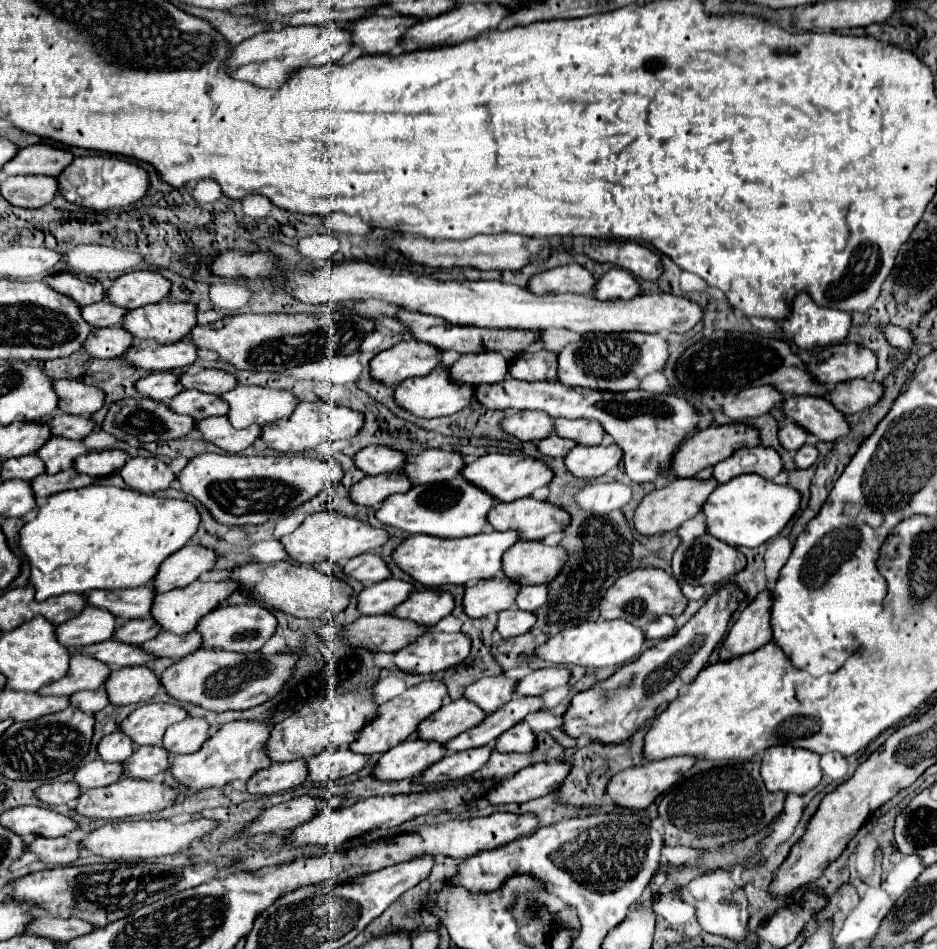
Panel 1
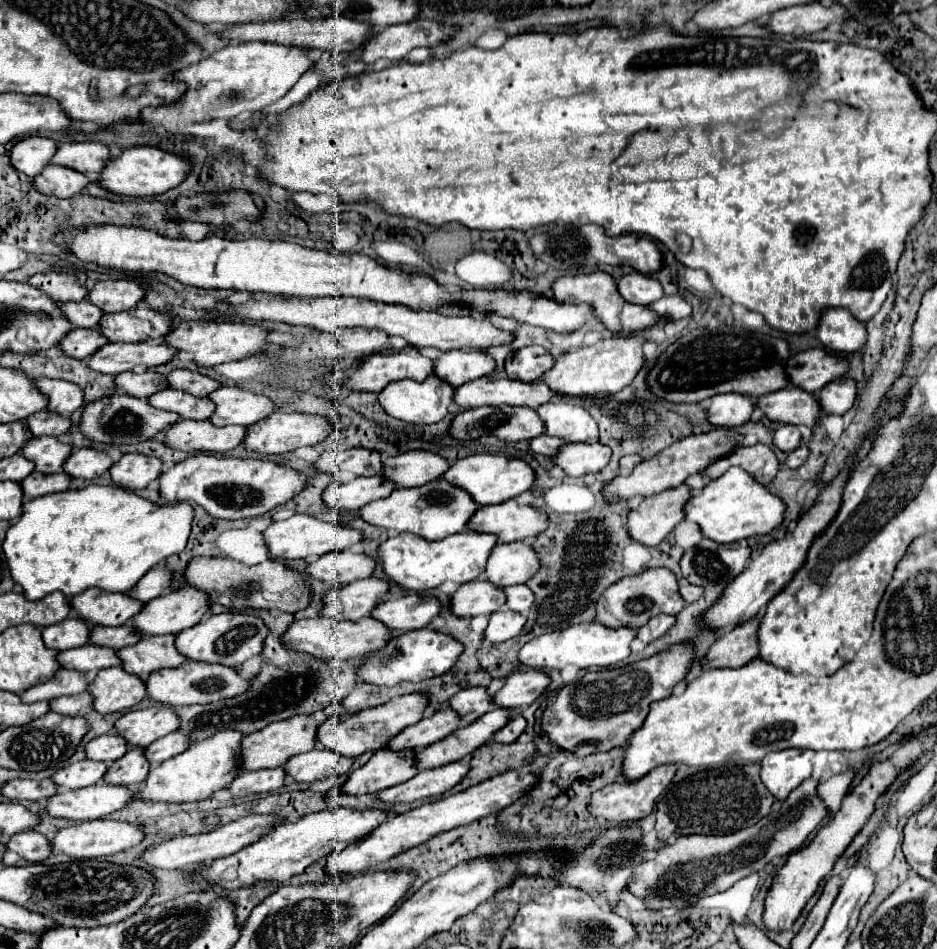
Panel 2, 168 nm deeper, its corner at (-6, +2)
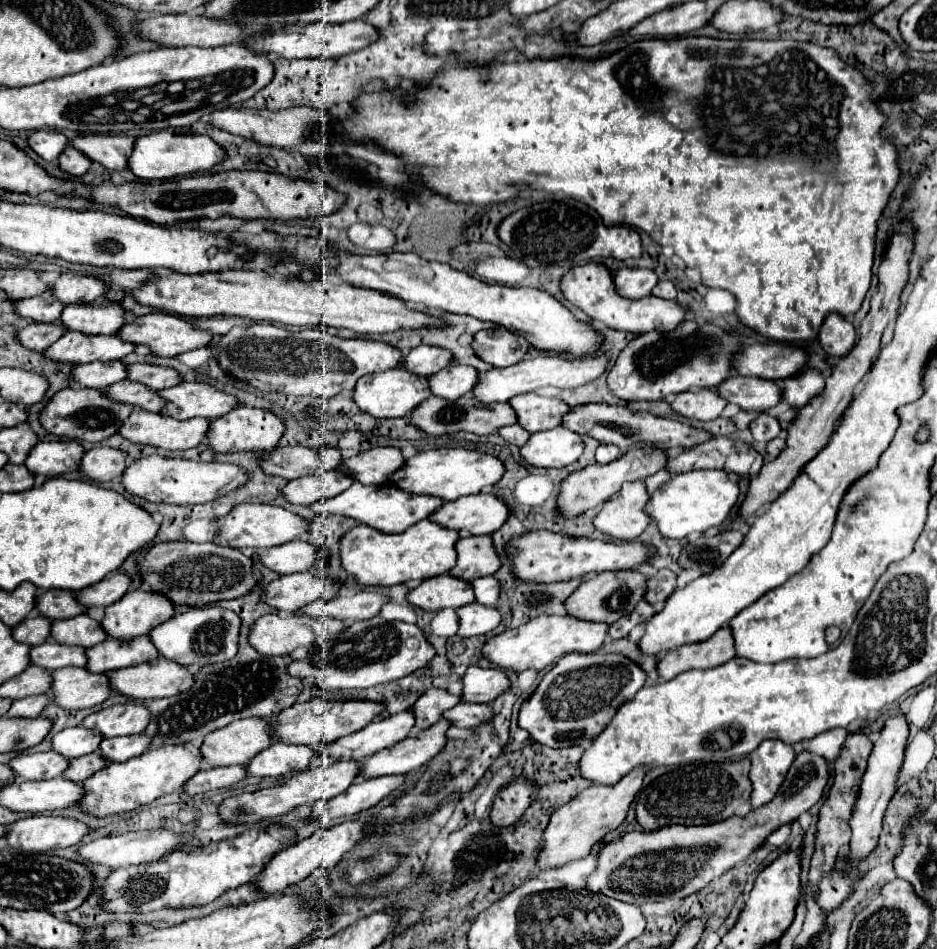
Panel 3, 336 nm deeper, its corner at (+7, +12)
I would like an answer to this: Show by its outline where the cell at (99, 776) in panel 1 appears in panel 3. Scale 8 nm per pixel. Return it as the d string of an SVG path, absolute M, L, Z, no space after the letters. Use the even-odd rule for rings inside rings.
M36 752L36 754L18 754L10 760L10 768L16 776L24 780L48 780L60 776L68 768L68 758L58 756L56 752Z

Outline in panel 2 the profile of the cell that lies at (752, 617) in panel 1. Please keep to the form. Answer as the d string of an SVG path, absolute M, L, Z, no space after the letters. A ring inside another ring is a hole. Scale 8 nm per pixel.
M759 616L753 622L741 622L731 632L723 634L701 660L703 666L711 668L739 668L759 656Z

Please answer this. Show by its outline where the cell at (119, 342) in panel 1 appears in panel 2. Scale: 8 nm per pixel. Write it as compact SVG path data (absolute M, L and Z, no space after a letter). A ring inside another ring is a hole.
M73 330L69 332L59 348L77 360L85 360L91 358L91 354L95 354L95 350L99 350L99 346L105 346L107 338L103 338L101 330Z

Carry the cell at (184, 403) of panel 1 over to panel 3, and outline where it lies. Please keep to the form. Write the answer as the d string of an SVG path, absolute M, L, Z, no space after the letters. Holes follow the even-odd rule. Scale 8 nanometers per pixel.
M122 380L118 384L110 384L110 388L102 390L110 400L114 402L124 402L134 406L136 410L148 410L148 412L158 412L164 406L164 400L150 388L138 382Z

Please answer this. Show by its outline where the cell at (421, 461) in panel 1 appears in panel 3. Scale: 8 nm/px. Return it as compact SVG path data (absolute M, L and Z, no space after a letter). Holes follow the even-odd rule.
M378 446L342 460L338 470L342 472L346 468L346 472L350 472L350 476L360 484L384 484L386 478L402 466L402 462L404 456L398 448Z

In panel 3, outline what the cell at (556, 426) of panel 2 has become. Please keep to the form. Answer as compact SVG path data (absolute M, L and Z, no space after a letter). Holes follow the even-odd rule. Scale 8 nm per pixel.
M520 394L508 400L518 416L518 424L528 432L550 430L562 424L562 416L570 412L570 406L558 398L546 398L538 394Z

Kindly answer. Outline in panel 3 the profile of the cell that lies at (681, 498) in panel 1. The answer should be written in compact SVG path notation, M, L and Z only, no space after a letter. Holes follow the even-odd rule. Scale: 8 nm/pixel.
M626 482L620 492L604 502L594 526L616 540L636 540L650 524L650 518L644 514L648 500L650 496L642 482Z

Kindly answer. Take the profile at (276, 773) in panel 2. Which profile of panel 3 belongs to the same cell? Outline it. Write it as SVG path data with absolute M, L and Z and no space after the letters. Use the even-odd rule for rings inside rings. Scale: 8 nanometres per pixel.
M224 766L224 768L206 768L198 770L190 780L184 784L186 794L200 794L210 792L216 788L228 788L246 776L242 766Z

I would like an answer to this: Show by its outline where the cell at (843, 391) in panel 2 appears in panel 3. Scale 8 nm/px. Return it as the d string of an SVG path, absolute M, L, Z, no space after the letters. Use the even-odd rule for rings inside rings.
M802 368L798 376L782 382L782 400L788 402L792 408L806 406L814 396L818 396L824 388L824 378L818 370Z

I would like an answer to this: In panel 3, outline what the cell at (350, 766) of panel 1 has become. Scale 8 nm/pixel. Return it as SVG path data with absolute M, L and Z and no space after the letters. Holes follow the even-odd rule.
M272 744L258 752L250 762L246 762L246 774L250 776L282 776L288 772L306 770L314 750L308 746L294 744Z

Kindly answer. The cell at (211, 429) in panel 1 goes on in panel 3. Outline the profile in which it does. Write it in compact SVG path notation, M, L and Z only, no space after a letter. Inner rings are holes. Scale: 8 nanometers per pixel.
M132 412L128 416L128 420L124 420L122 428L120 428L120 436L124 436L126 440L134 442L134 444L148 444L154 448L164 448L164 450L186 450L186 448L194 448L198 446L208 432L208 424L210 420L206 418L190 418L190 420L174 420L170 416L162 416L158 412Z

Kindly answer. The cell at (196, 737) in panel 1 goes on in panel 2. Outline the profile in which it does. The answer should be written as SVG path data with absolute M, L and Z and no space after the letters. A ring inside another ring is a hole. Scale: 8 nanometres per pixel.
M175 730L175 732L159 738L151 746L147 746L147 760L155 768L163 760L169 760L169 758L181 754L183 750L187 750L189 744L191 744L191 740L187 738L187 734L179 734L179 730Z

